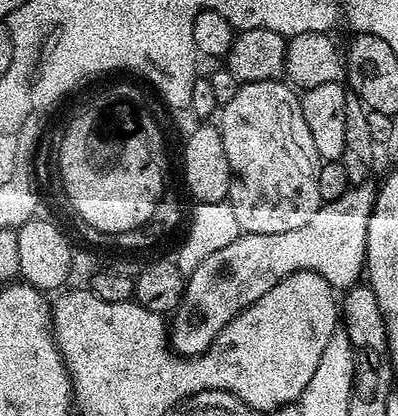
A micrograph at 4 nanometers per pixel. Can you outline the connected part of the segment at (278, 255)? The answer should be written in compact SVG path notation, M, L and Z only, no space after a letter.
M371 182L356 183L347 189L347 192L341 198L329 200L323 203L313 214L310 222L305 222L301 230L285 230L285 234L249 234L244 232L229 246L222 250L216 250L209 254L197 270L193 270L186 277L183 297L176 308L172 320L169 342L172 349L181 356L191 359L194 356L201 356L209 350L209 346L217 338L221 330L237 314L241 314L261 294L269 294L277 282L289 278L289 274L294 272L316 272L329 286L336 290L346 290L354 288L361 280L361 265L367 258L367 219L375 205L376 185Z

